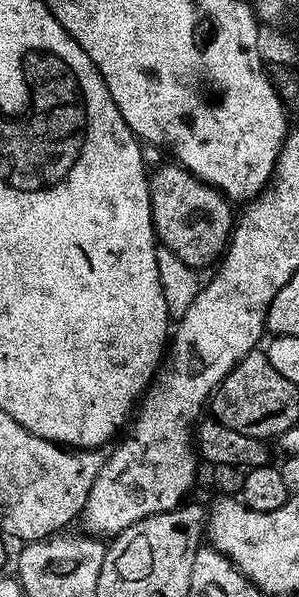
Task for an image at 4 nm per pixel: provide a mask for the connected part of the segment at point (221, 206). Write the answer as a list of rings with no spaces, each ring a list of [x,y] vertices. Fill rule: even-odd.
[[[173,161],[154,175],[152,172],[148,180],[153,230],[158,244],[171,249],[179,261],[194,269],[202,269],[213,258],[216,260],[224,252],[235,226],[235,211],[233,215],[230,200]]]

